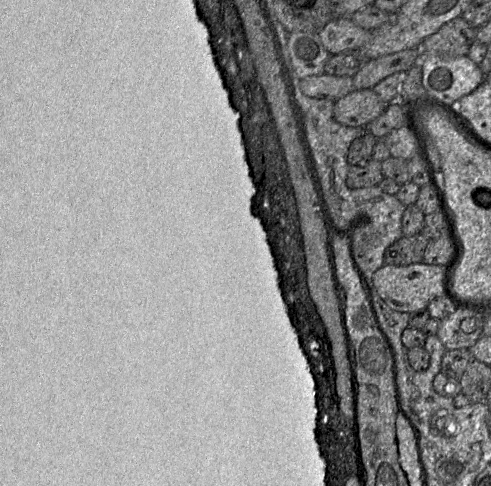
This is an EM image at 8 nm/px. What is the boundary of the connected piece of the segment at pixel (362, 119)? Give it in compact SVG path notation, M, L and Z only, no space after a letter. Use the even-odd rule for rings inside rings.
M354 89L344 97L335 100L334 119L344 125L364 128L386 109L384 102L373 89Z

